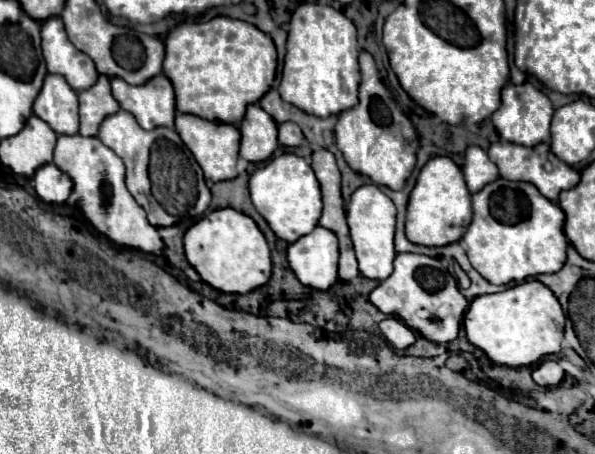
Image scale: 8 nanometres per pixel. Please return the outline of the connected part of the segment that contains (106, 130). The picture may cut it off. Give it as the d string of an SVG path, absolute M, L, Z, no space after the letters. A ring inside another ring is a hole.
M119 110L115 112L113 116L107 116L103 122L101 122L101 128L99 128L99 138L105 146L109 146L111 150L117 152L119 158L123 158L123 164L127 168L127 190L131 192L131 196L137 200L137 204L147 212L147 220L151 226L173 226L177 224L177 218L167 214L159 204L157 200L151 196L151 182L149 182L149 176L147 176L147 164L149 164L149 148L151 144L155 142L157 134L155 130L143 130L137 120L133 118L131 112L125 112L125 110Z

